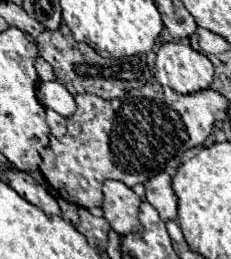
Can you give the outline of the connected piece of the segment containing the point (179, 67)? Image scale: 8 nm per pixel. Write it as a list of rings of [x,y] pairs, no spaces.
[[[164,43],[158,49],[154,77],[160,85],[176,93],[194,93],[208,89],[214,79],[214,65],[204,53],[182,43]]]

